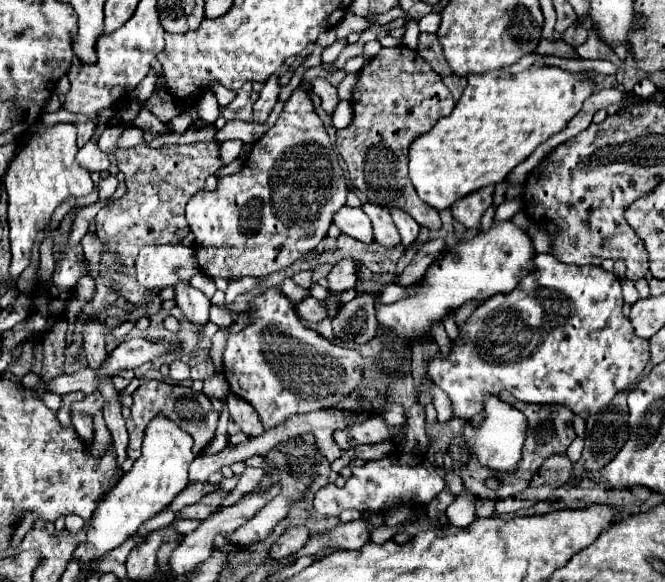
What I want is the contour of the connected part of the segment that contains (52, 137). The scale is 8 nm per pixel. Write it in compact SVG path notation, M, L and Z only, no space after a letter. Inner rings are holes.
M59 124L49 130L35 132L17 152L13 162L9 164L3 186L9 196L9 228L11 228L11 266L9 276L13 280L31 264L31 250L35 246L37 236L51 226L51 216L57 206L69 198L89 196L93 192L93 182L89 172L75 162L77 142L75 142L75 126Z

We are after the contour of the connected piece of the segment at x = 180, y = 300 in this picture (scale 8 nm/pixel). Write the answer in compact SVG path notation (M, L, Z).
M173 284L177 308L187 316L187 320L195 324L205 324L209 320L209 298L203 292L195 290L191 284Z

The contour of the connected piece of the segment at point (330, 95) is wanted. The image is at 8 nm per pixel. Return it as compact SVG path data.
M315 78L315 94L323 100L323 104L321 104L323 110L325 110L327 114L333 114L337 102L339 102L335 86L331 86L325 78Z

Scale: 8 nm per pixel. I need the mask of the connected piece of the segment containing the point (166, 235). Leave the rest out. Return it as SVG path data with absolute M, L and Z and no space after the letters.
M193 142L193 144L167 144L161 148L135 146L117 150L119 170L125 174L127 192L111 206L101 208L95 226L99 240L117 254L119 274L127 274L135 268L137 252L143 246L181 244L187 236L185 204L197 192L205 188L205 180L215 174L221 166L219 146L215 142Z

